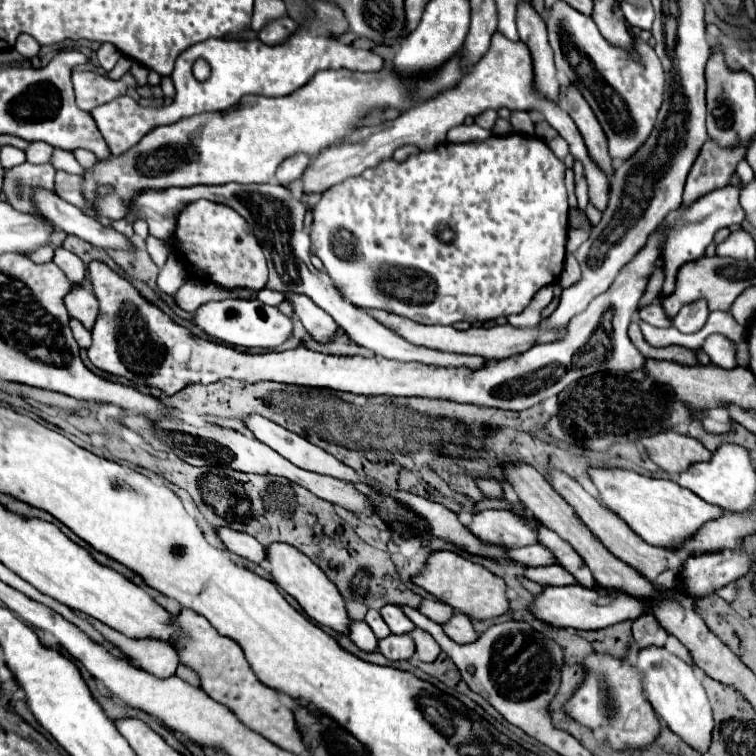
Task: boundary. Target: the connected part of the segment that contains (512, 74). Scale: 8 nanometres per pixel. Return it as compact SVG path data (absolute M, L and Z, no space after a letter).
M499 31L493 33L489 53L485 53L485 57L481 57L481 61L477 65L473 65L473 69L469 69L469 73L457 83L455 89L449 89L417 107L407 109L393 121L385 121L377 127L361 127L361 129L353 131L345 141L331 145L329 149L325 149L321 155L315 157L313 167L309 165L309 169L301 177L301 189L307 193L323 193L329 189L329 185L341 183L347 177L359 175L361 171L365 171L369 167L377 167L381 161L391 159L393 151L403 145L415 145L421 151L435 149L437 145L445 143L447 131L461 125L465 121L465 117L469 117L469 115L475 117L487 109L499 111L501 107L505 107L509 111L539 111L545 117L545 121L551 127L555 127L559 131L559 135L569 143L571 155L583 163L585 177L589 183L589 201L599 211L607 209L609 179L591 161L577 125L565 111L559 109L559 105L555 101L549 101L541 93L535 93L535 73L533 73L533 59L531 59L529 47L523 41L507 39Z

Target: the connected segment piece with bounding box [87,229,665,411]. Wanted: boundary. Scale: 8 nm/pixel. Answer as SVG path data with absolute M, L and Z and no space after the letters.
M657 229L653 237L645 243L645 249L621 269L613 285L595 297L591 305L573 317L573 321L567 325L565 333L561 339L551 341L551 343L537 343L525 353L519 353L515 357L507 359L497 359L497 361L487 361L481 369L447 369L447 367L437 367L437 365L421 365L421 363L401 363L401 361L391 361L385 357L335 357L335 355L323 355L317 351L309 351L305 347L297 347L291 351L267 351L267 353L241 353L231 345L217 343L217 341L207 341L197 335L193 335L187 327L177 325L169 315L165 315L155 303L147 301L125 277L109 269L101 261L91 261L87 265L89 277L91 277L91 287L93 293L99 301L99 315L97 321L91 329L93 343L87 349L87 355L91 363L107 373L125 377L129 381L135 381L135 385L151 385L159 387L167 395L173 395L181 391L183 387L191 383L213 383L225 377L231 379L241 379L247 383L257 383L257 381L279 381L279 383L293 383L293 385L307 385L307 387L329 387L337 391L351 391L357 395L403 395L403 397L435 397L435 399L449 399L455 403L471 403L471 405L487 405L487 407L499 407L499 409L509 409L509 411L523 411L533 405L537 405L541 399L553 397L561 393L569 383L593 375L597 371L633 371L643 367L645 357L635 349L631 339L627 337L627 327L637 313L639 299L643 297L649 277L655 269L655 263L661 257L661 247L665 243L665 229Z

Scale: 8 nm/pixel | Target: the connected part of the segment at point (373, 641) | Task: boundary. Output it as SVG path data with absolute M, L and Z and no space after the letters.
M351 621L349 637L363 651L375 651L377 649L377 637L369 629L369 625L365 625L363 621Z

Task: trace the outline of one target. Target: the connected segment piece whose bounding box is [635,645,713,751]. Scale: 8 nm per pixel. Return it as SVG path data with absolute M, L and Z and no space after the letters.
M649 645L637 651L635 667L643 673L643 691L651 707L657 711L657 715L685 743L689 743L693 749L705 751L711 741L713 717L711 717L711 705L709 705L705 687L701 685L693 667L685 663L681 657L669 653L665 647L655 647L655 645Z

